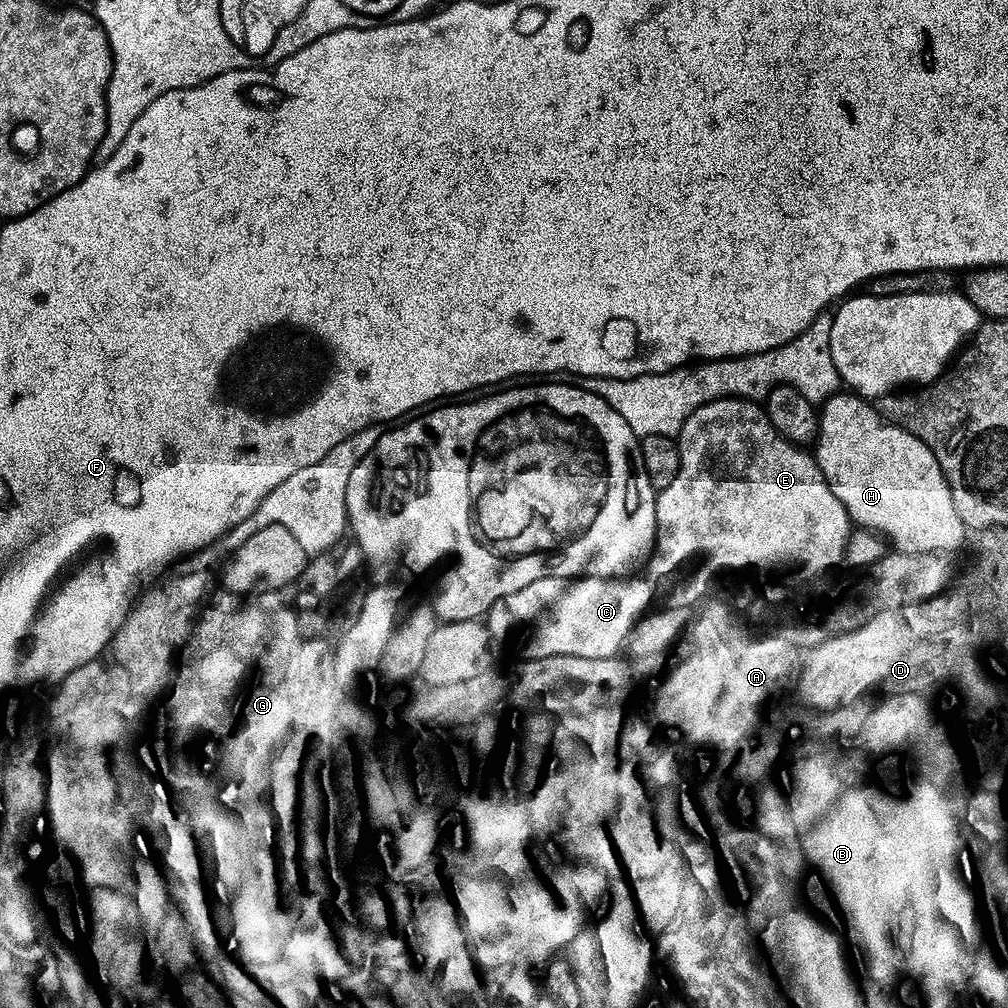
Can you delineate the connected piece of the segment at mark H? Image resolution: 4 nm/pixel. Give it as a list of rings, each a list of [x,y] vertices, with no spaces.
[[[841,390],[818,408],[818,431],[814,437],[816,464],[822,470],[834,498],[842,502],[853,525],[871,528],[885,537],[893,549],[902,552],[952,551],[964,540],[966,529],[954,510],[952,491],[930,450],[914,434],[885,422],[867,399]]]

